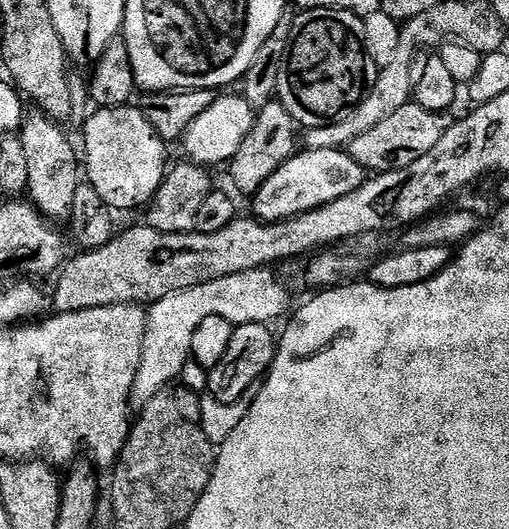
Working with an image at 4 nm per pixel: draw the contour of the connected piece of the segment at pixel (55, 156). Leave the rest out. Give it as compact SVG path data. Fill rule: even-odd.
M32 110L25 115L18 133L22 150L26 150L26 166L30 173L27 199L47 220L53 222L67 221L70 202L74 202L74 193L82 183L82 160L77 145L75 148L60 128L63 127L44 112Z

